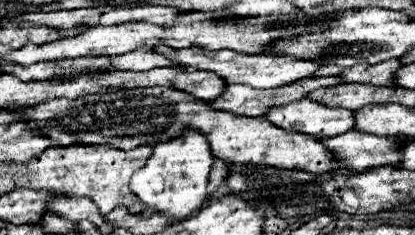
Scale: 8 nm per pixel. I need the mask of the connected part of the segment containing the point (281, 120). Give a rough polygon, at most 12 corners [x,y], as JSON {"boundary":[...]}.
{"boundary":[[301,99],[267,119],[317,139],[355,127],[353,111]]}

